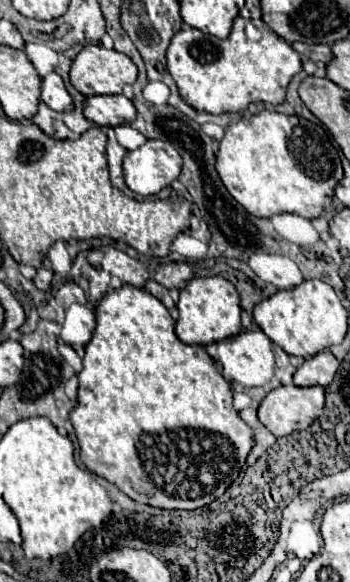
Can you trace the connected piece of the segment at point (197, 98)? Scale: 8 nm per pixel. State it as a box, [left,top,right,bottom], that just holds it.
[166,16,302,114]

